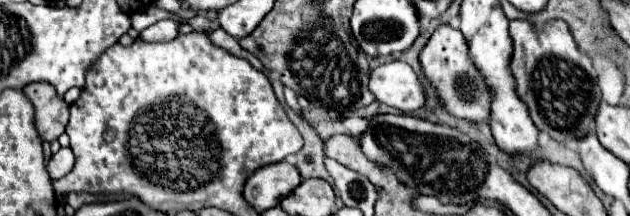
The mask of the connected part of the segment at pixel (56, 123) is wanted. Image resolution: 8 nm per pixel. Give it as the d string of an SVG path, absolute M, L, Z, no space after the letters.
M45 81L27 85L23 93L31 99L35 107L35 125L37 125L41 139L43 141L57 139L67 127L69 105Z

